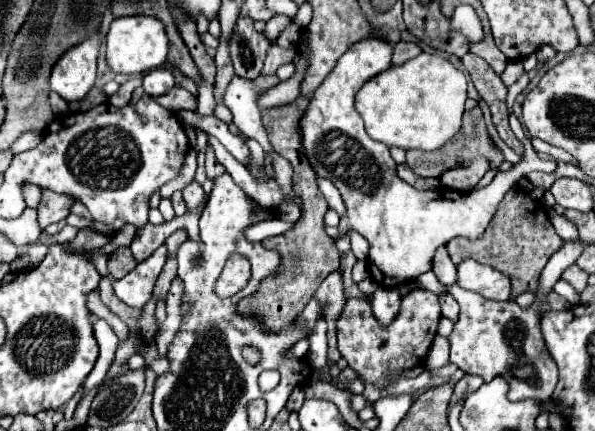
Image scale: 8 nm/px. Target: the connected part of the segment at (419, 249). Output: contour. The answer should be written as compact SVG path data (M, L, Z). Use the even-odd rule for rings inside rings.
M364 39L354 43L336 63L336 67L332 69L332 73L324 79L324 83L316 89L308 109L304 111L300 123L298 123L298 131L302 137L302 147L306 153L308 163L312 165L312 169L316 171L318 177L324 177L328 181L332 181L344 203L348 209L348 215L340 221L340 229L356 229L368 243L370 243L370 253L368 253L368 267L370 267L370 275L376 283L380 283L382 287L398 287L402 283L414 281L420 273L430 271L432 269L432 257L436 247L446 245L450 239L454 237L466 237L466 239L478 239L486 227L490 225L492 217L498 211L500 201L504 199L506 191L520 181L520 177L528 175L530 171L546 171L552 173L556 169L556 161L542 161L532 145L524 145L524 159L514 165L512 171L508 173L496 173L496 177L492 179L492 183L484 189L472 191L472 193L462 193L462 191L450 191L450 189L442 189L442 191L418 191L414 187L410 187L408 183L404 183L398 175L396 175L396 163L390 157L390 151L386 145L372 141L368 137L368 133L364 131L364 123L362 117L358 115L358 111L354 109L354 95L356 91L374 75L386 71L392 63L392 47L388 41L384 39ZM314 113L320 115L320 119L314 119Z

